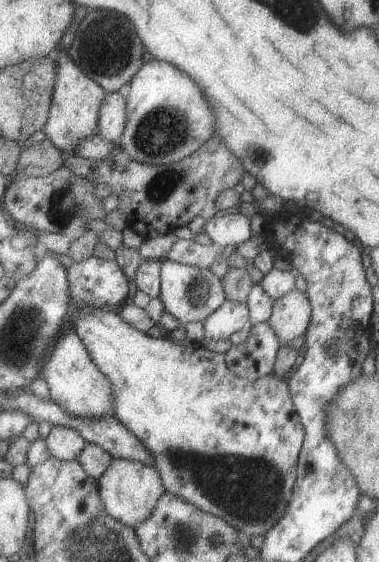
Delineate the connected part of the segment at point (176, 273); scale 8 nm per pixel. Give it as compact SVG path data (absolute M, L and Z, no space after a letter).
M162 259L160 267L160 292L158 298L163 304L165 313L169 313L181 325L188 322L205 321L219 305L226 300L220 279L217 279L209 268L199 269L192 263L172 262Z

